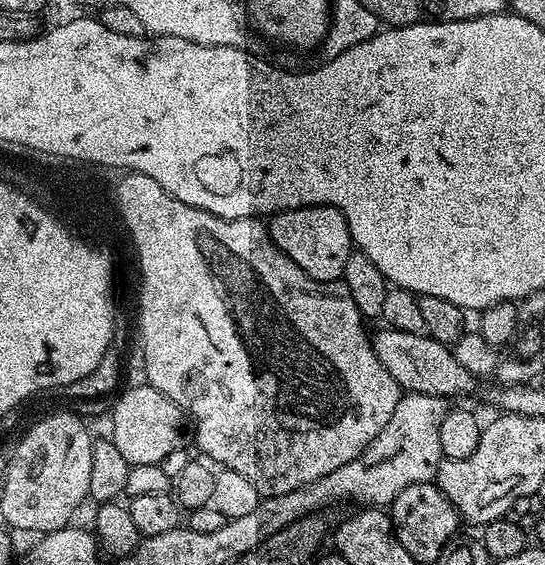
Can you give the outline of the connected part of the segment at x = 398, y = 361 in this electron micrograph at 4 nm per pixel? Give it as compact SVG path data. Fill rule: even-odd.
M381 329L373 331L372 334L376 360L384 364L388 376L392 376L392 380L396 380L396 384L403 391L424 396L440 396L447 400L452 400L456 394L473 392L476 375L460 365L460 360L456 360L449 345L438 342L427 333Z

